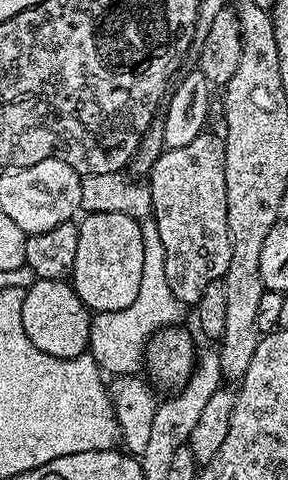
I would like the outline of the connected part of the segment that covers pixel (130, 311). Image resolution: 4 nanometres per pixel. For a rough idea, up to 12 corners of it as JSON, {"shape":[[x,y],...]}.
{"shape":[[141,219],[136,300],[91,317],[88,353],[106,376],[138,374],[146,343],[181,323],[160,228]]}

